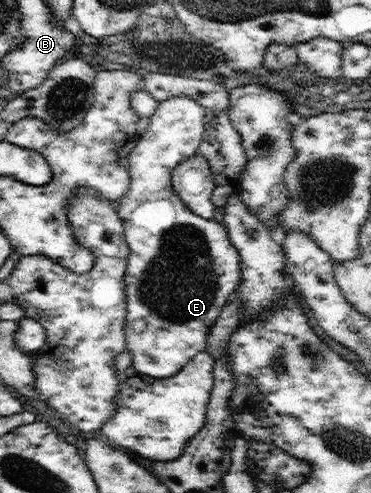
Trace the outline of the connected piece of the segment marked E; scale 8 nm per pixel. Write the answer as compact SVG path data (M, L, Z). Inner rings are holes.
M177 95L171 96L165 101L158 103L157 112L153 113L153 116L149 117L150 123L143 134L140 135L140 139L137 141L137 146L129 152L129 161L127 161L127 168L129 168L129 174L131 174L131 185L129 185L129 191L123 195L118 206L117 214L123 222L125 240L130 248L130 255L127 259L127 268L124 281L126 298L127 298L127 317L125 317L125 351L129 352L133 356L133 363L131 366L135 368L137 373L147 375L155 379L165 378L173 376L173 373L177 373L183 368L185 363L193 359L195 355L206 352L207 337L209 337L209 329L215 324L215 319L219 317L221 309L225 306L225 303L229 300L236 300L237 289L241 285L243 278L241 276L241 258L239 258L239 252L237 248L231 244L229 236L227 236L227 230L224 225L221 225L215 219L203 218L193 210L189 209L180 199L179 195L175 192L172 185L172 172L177 164L181 164L183 160L187 160L193 156L200 147L203 140L206 124L205 124L205 107L202 107L197 99L189 97L189 95Z

